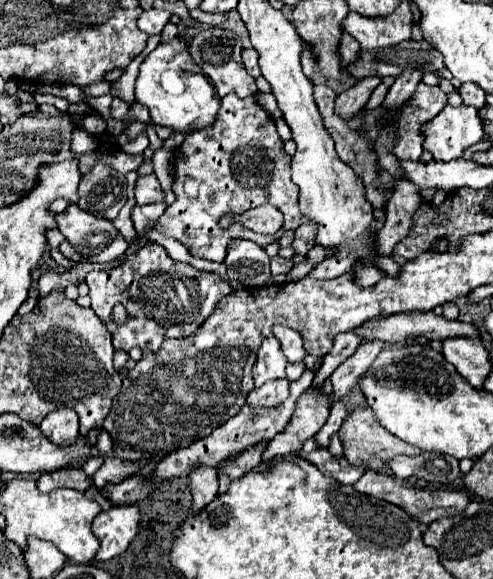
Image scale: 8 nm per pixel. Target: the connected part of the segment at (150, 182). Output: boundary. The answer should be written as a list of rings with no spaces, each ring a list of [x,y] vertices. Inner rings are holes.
[[[146,175],[138,177],[136,181],[136,203],[138,205],[148,205],[148,203],[160,203],[164,201],[164,191],[160,189],[160,183],[156,175]]]

